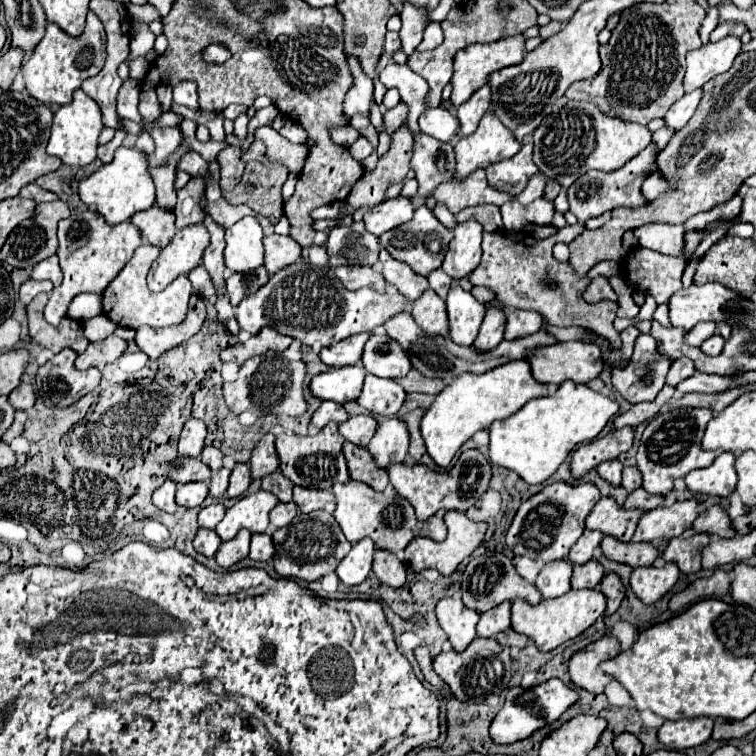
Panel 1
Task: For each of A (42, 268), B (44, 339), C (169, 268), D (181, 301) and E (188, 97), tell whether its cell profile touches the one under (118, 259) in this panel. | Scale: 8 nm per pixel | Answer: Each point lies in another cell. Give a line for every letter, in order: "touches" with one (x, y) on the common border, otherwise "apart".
A: touches (60, 269)
B: touches (44, 316)
C: apart
D: touches (123, 267)
E: apart

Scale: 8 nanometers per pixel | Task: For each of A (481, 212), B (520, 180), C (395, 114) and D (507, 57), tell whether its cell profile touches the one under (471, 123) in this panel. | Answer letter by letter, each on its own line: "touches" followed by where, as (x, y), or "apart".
A: apart
B: apart
C: apart
D: touches (471, 95)

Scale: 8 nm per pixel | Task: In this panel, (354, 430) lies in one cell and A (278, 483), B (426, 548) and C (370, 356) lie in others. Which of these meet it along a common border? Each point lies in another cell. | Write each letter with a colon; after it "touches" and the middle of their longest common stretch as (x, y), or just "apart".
A: apart
B: apart
C: apart

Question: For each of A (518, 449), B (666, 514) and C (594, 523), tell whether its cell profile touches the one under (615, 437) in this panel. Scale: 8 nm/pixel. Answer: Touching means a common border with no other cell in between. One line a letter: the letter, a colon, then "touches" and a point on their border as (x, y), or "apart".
A: touches (582, 443)
B: apart
C: apart

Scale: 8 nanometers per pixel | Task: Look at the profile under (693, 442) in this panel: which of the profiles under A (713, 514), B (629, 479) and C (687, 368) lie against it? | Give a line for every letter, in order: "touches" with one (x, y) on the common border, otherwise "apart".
A: apart
B: touches (641, 474)
C: apart

